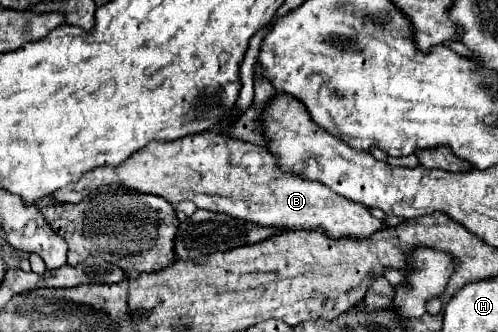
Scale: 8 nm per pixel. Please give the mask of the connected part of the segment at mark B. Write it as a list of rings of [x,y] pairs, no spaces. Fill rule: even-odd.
[[[199,132],[187,136],[187,140],[167,142],[151,142],[147,148],[141,148],[125,160],[119,168],[95,168],[83,176],[83,180],[69,184],[63,192],[57,192],[55,198],[59,202],[75,204],[83,200],[87,194],[97,190],[101,184],[119,182],[125,188],[139,190],[143,194],[155,194],[165,198],[171,204],[189,200],[197,208],[223,212],[233,218],[241,218],[245,222],[253,222],[259,226],[275,226],[275,228],[319,228],[327,236],[355,236],[367,238],[381,228],[381,220],[373,218],[369,210],[351,202],[321,182],[305,180],[295,172],[283,172],[279,168],[277,158],[263,146],[233,140],[225,134],[215,132]],[[245,152],[259,152],[263,158],[263,166],[257,174],[249,174],[241,166],[241,156]]]

